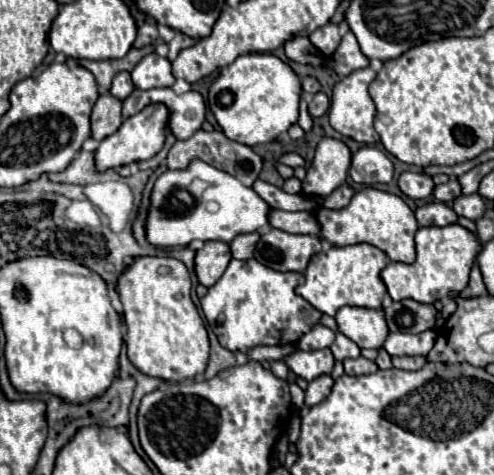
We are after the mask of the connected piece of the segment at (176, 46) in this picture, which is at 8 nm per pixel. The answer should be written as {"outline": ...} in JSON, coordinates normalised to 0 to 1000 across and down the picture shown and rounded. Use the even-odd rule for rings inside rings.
{"outline":[[[360,65],[360,69],[352,74],[352,82],[340,91],[340,103],[344,103],[344,107],[340,107],[340,124],[344,124],[344,128],[352,128],[352,124],[356,124],[356,116],[360,116],[368,103],[389,99],[393,91],[397,91],[397,86],[393,86],[389,78],[381,78],[381,74],[372,74],[372,69],[364,69],[364,65]]]}

